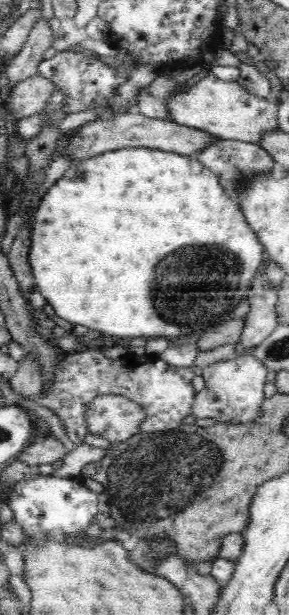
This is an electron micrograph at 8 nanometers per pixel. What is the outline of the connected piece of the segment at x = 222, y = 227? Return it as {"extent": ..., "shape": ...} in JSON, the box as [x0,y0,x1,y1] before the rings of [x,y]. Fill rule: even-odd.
{"extent":[30,148,263,338],"shape":[[[122,148],[112,151],[107,151],[98,154],[94,157],[86,157],[78,165],[70,165],[70,167],[64,172],[60,180],[55,182],[52,187],[48,189],[36,213],[34,214],[33,221],[31,222],[31,250],[30,250],[30,265],[35,277],[37,290],[48,300],[48,304],[54,308],[56,314],[59,317],[71,322],[73,325],[81,324],[87,326],[89,329],[95,329],[104,334],[113,334],[118,337],[157,337],[165,336],[169,338],[178,338],[181,336],[189,336],[193,332],[201,332],[209,327],[215,326],[219,323],[225,322],[233,318],[233,312],[235,308],[239,306],[239,302],[243,298],[248,298],[248,292],[252,285],[252,280],[263,267],[263,245],[258,239],[257,233],[249,226],[247,219],[245,218],[244,212],[240,207],[240,203],[236,198],[229,194],[228,190],[221,185],[221,177],[217,176],[216,172],[213,172],[210,168],[207,168],[200,160],[194,161],[188,158],[188,155],[182,155],[179,153],[162,151],[159,149],[150,148]]]}

